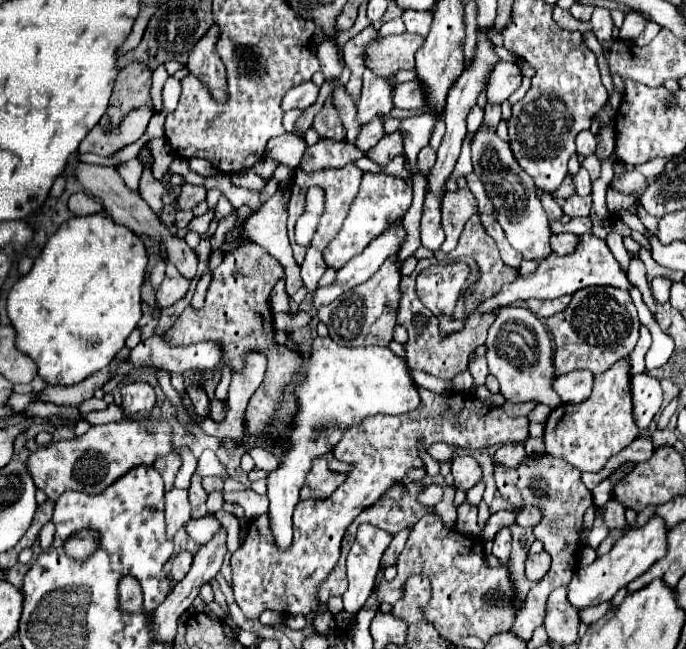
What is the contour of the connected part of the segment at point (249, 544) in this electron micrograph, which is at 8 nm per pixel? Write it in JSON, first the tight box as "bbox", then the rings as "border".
{"bbox":[231,387,527,619],"border":[[[423,387],[417,389],[421,403],[417,409],[405,415],[397,417],[367,417],[365,425],[357,425],[353,429],[347,429],[343,433],[341,443],[333,451],[333,455],[345,463],[351,463],[353,469],[349,471],[345,483],[333,491],[331,497],[327,499],[305,499],[299,501],[293,513],[293,543],[289,545],[287,551],[279,551],[275,545],[275,537],[269,529],[269,515],[259,515],[255,521],[249,523],[247,527],[247,537],[241,545],[239,551],[233,553],[231,557],[231,569],[233,569],[233,593],[235,601],[249,619],[259,619],[259,615],[265,609],[277,611],[281,615],[311,615],[317,611],[317,585],[331,573],[331,569],[337,565],[339,559],[339,549],[341,549],[341,539],[351,525],[351,521],[369,505],[373,505],[385,491],[389,491],[395,483],[403,483],[407,477],[409,469],[419,469],[425,467],[423,459],[419,457],[419,447],[417,443],[423,441],[425,449],[429,449],[433,443],[447,443],[455,451],[457,449],[489,449],[493,445],[505,445],[505,443],[521,443],[527,439],[527,417],[509,417],[503,413],[501,407],[491,405],[487,401],[477,399],[473,393],[433,393]]]}

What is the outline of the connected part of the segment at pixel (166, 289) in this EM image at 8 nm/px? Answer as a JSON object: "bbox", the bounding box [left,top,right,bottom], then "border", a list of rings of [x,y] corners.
{"bbox":[155,263,189,309],"border":[[[167,263],[167,271],[165,271],[165,279],[161,283],[161,287],[155,291],[155,305],[157,309],[165,309],[169,305],[173,305],[175,301],[179,301],[189,289],[189,281],[185,281],[175,265]]]}

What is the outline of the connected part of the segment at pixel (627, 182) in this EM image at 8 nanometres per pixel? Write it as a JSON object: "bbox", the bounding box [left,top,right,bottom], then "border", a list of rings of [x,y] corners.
{"bbox":[611,169,647,195],"border":[[[629,169],[627,173],[623,173],[621,177],[615,177],[613,181],[611,181],[611,187],[615,187],[617,191],[621,191],[621,193],[637,193],[637,195],[641,195],[643,193],[643,189],[645,189],[645,185],[647,185],[647,181],[645,181],[645,177],[639,173],[639,171],[635,171],[635,169]]]}

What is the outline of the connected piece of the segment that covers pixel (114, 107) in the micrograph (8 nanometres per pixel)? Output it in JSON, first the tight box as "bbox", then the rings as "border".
{"bbox":[101,63,151,129],"border":[[[131,63],[129,67],[125,67],[115,79],[109,109],[101,119],[101,127],[105,129],[117,127],[123,115],[129,113],[133,107],[151,103],[149,89],[151,89],[151,71],[147,71],[145,65]]]}

